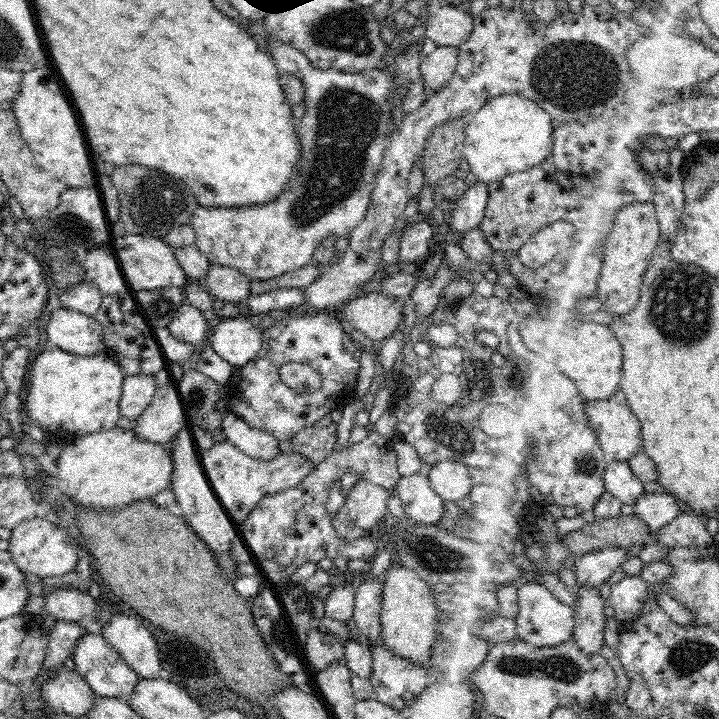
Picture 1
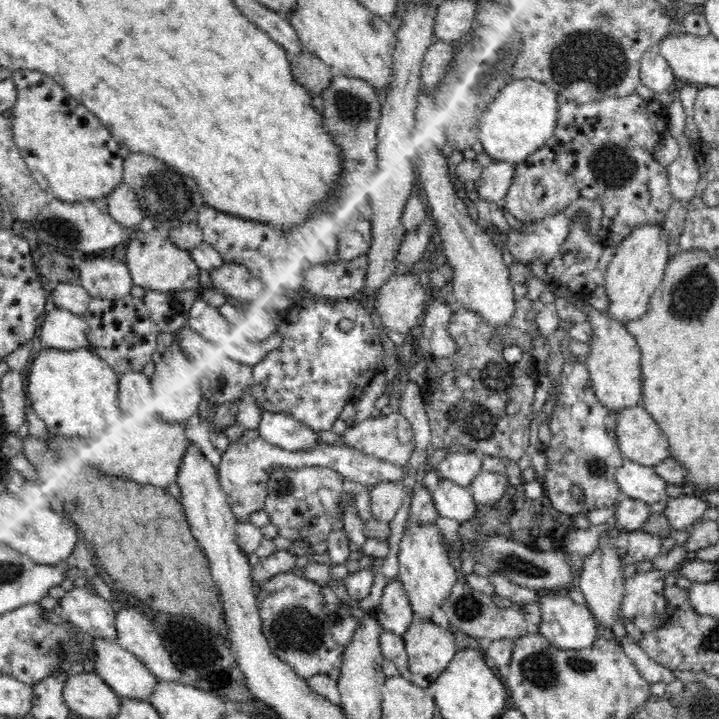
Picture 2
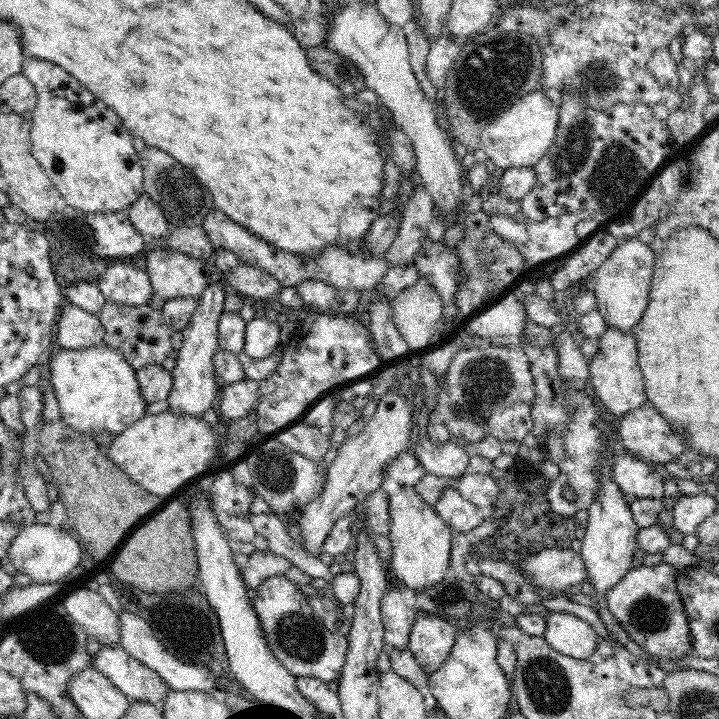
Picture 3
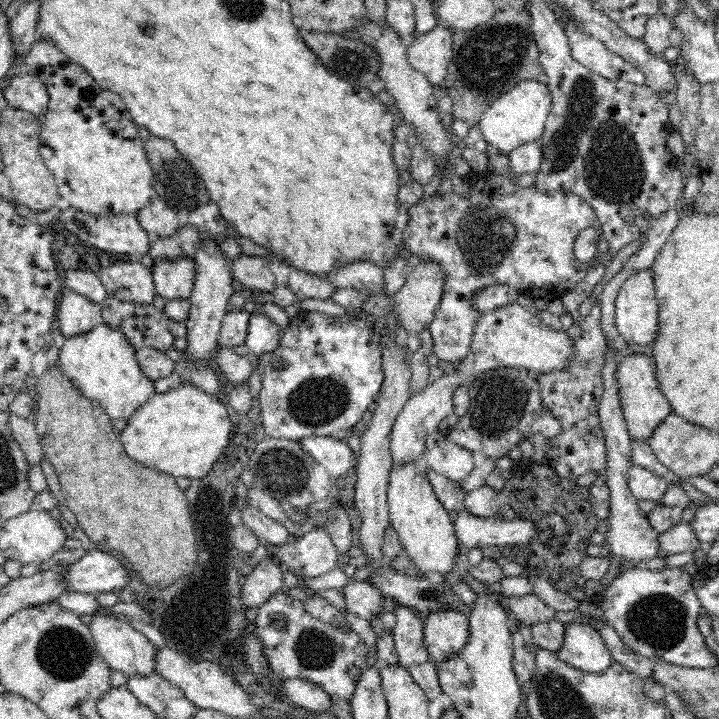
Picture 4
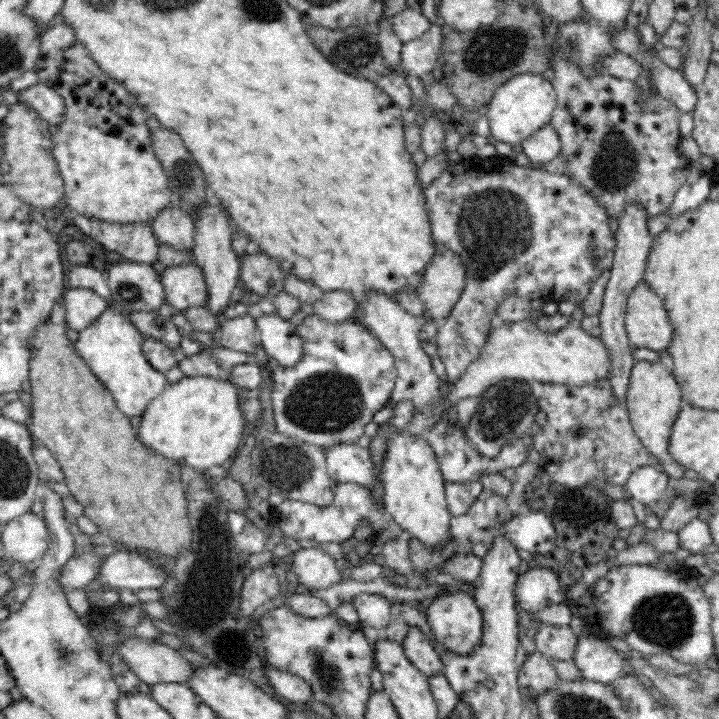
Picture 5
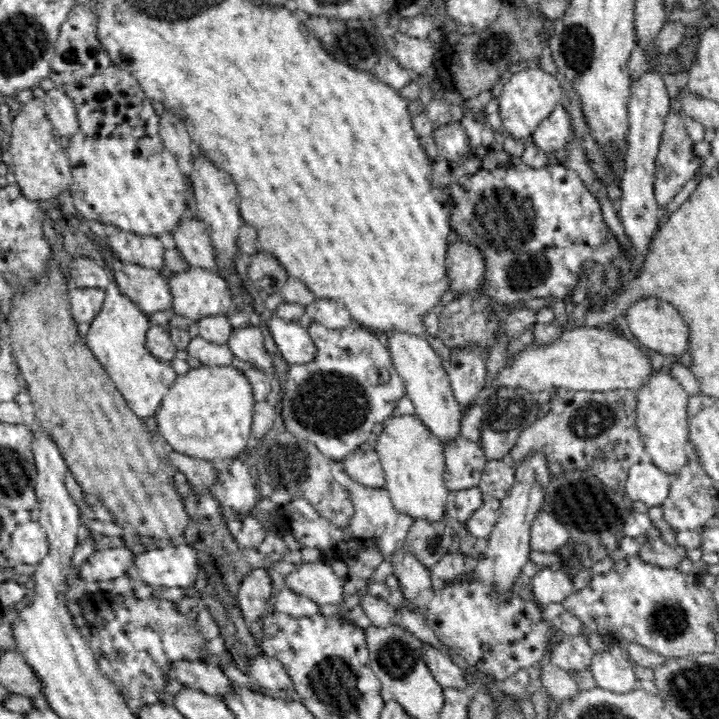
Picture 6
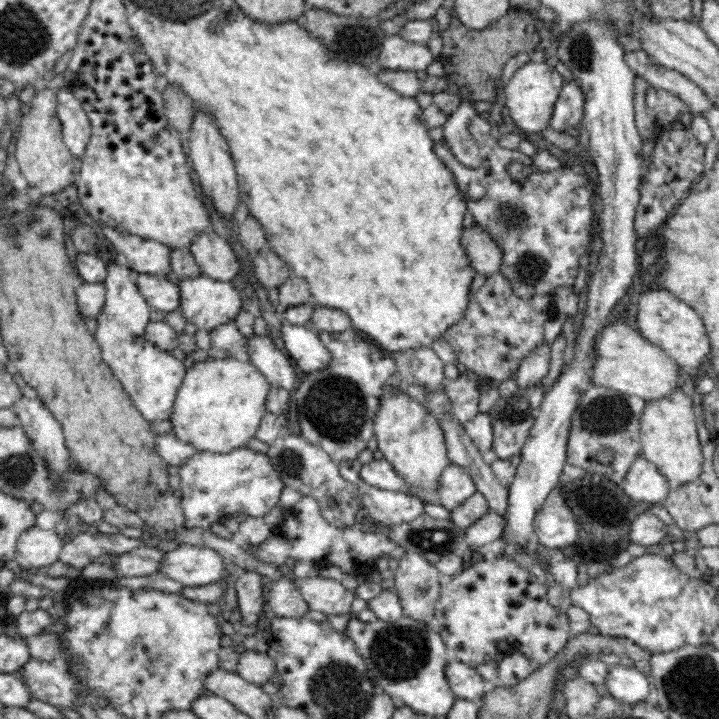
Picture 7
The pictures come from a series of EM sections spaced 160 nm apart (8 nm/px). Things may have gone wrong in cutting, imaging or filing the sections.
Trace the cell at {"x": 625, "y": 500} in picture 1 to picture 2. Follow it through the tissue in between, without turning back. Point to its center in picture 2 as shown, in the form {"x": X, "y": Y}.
{"x": 636, "y": 481}

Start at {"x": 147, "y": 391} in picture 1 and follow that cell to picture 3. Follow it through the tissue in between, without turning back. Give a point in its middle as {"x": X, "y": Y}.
{"x": 154, "y": 382}

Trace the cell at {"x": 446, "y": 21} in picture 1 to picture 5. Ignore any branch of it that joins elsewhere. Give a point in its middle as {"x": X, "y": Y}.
{"x": 463, "y": 8}

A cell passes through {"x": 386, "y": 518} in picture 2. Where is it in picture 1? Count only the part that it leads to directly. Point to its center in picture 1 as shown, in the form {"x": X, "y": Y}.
{"x": 367, "y": 503}

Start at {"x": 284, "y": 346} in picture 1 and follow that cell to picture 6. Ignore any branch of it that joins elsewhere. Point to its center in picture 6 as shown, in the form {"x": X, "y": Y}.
{"x": 335, "y": 400}

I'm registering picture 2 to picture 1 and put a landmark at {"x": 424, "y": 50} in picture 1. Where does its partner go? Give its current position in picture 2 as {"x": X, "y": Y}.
{"x": 423, "y": 48}

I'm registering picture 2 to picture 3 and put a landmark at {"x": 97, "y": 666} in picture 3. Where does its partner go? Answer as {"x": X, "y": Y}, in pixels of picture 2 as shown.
{"x": 112, "y": 676}

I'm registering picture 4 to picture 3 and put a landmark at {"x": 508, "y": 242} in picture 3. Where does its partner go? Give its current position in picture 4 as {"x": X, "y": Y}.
{"x": 500, "y": 231}

